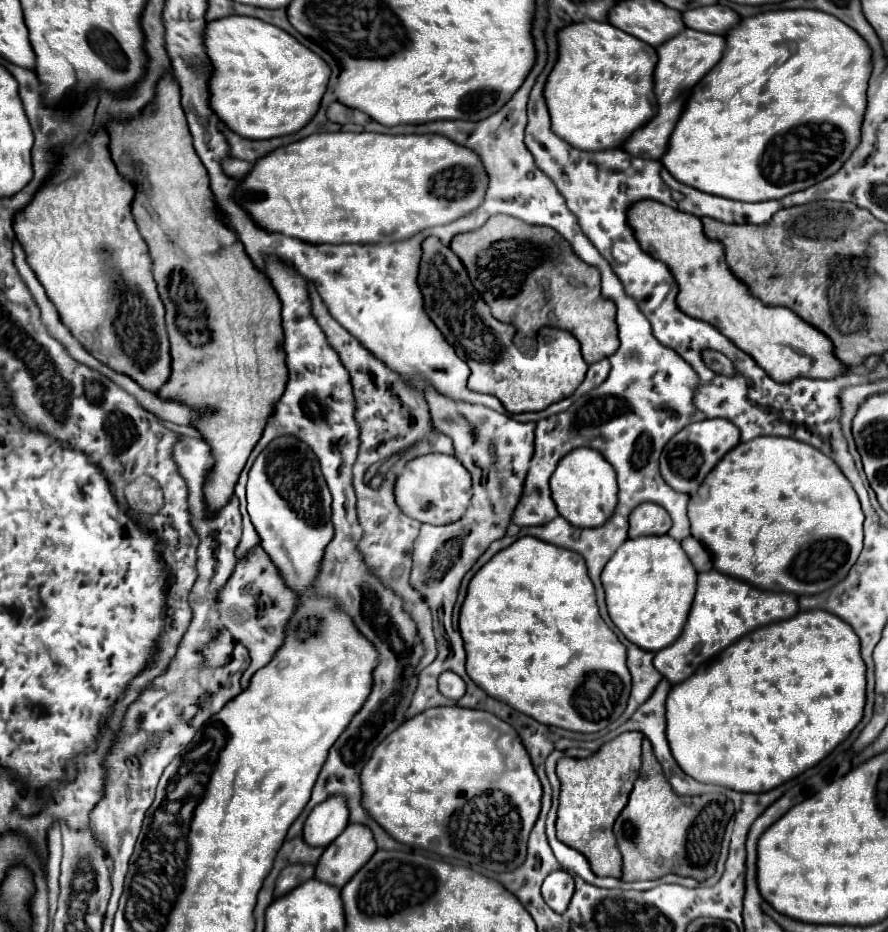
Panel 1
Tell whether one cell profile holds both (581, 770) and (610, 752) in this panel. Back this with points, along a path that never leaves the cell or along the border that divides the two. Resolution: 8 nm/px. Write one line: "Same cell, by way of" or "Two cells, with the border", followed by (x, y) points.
Same cell, by way of (592, 762)

